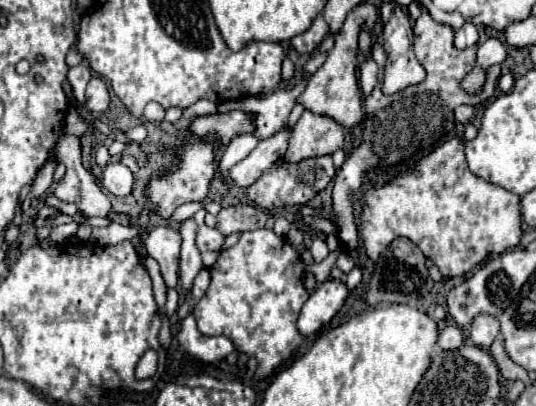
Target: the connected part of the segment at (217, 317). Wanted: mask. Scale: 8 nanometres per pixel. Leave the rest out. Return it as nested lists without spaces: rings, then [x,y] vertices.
[[[262,227],[262,229],[254,229],[254,231],[244,231],[240,235],[240,241],[234,247],[222,251],[220,257],[216,259],[216,263],[208,271],[212,277],[210,287],[194,307],[194,317],[198,321],[200,333],[208,335],[208,337],[224,335],[224,337],[232,339],[234,349],[238,353],[256,357],[258,367],[256,367],[254,379],[268,377],[304,341],[304,335],[296,329],[296,321],[298,321],[298,313],[300,313],[302,305],[308,301],[310,293],[304,285],[306,265],[304,265],[300,253],[294,249],[294,245],[286,237],[280,237],[272,229]]]

